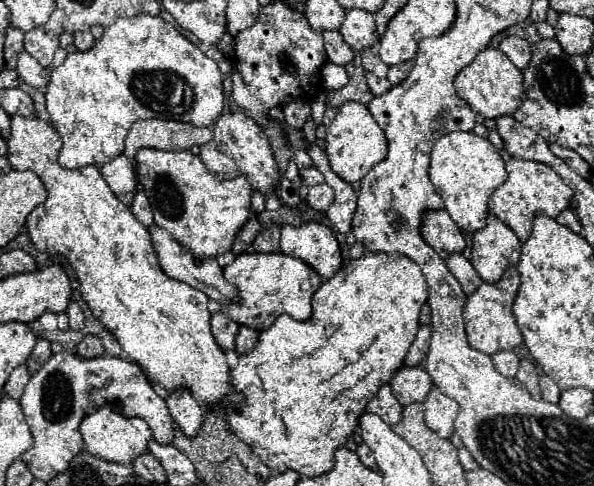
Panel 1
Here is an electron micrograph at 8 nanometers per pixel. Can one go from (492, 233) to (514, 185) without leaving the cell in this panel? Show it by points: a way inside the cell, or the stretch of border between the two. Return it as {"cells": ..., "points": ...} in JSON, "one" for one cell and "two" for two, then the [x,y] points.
{"cells":"two","points":[[489,213],[495,214],[499,220],[505,222],[511,230],[517,233],[517,236],[522,241]]}

